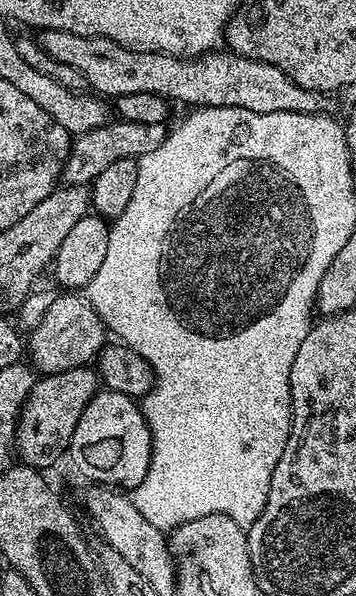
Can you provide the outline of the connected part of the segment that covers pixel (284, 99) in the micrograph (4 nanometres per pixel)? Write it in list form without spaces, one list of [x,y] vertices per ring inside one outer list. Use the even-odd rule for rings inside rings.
[[[41,30],[38,41],[47,54],[54,56],[54,60],[70,64],[74,72],[82,72],[85,83],[100,96],[115,99],[130,92],[154,92],[173,103],[189,102],[192,108],[237,106],[259,114],[318,114],[328,110],[328,102],[324,99],[327,97],[321,91],[302,88],[294,84],[282,68],[243,58],[240,54],[209,52],[199,58],[182,58],[178,54],[165,54],[162,50],[131,50],[109,38],[78,36],[61,30]]]

